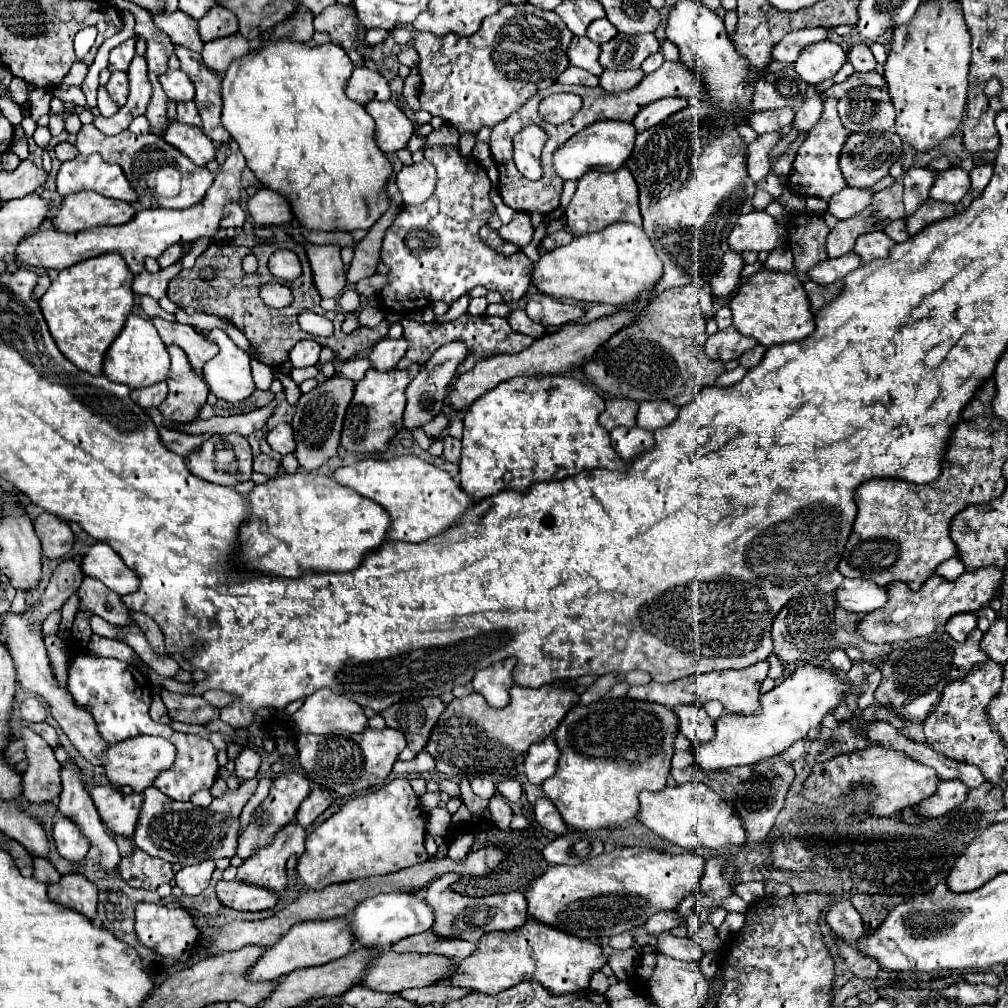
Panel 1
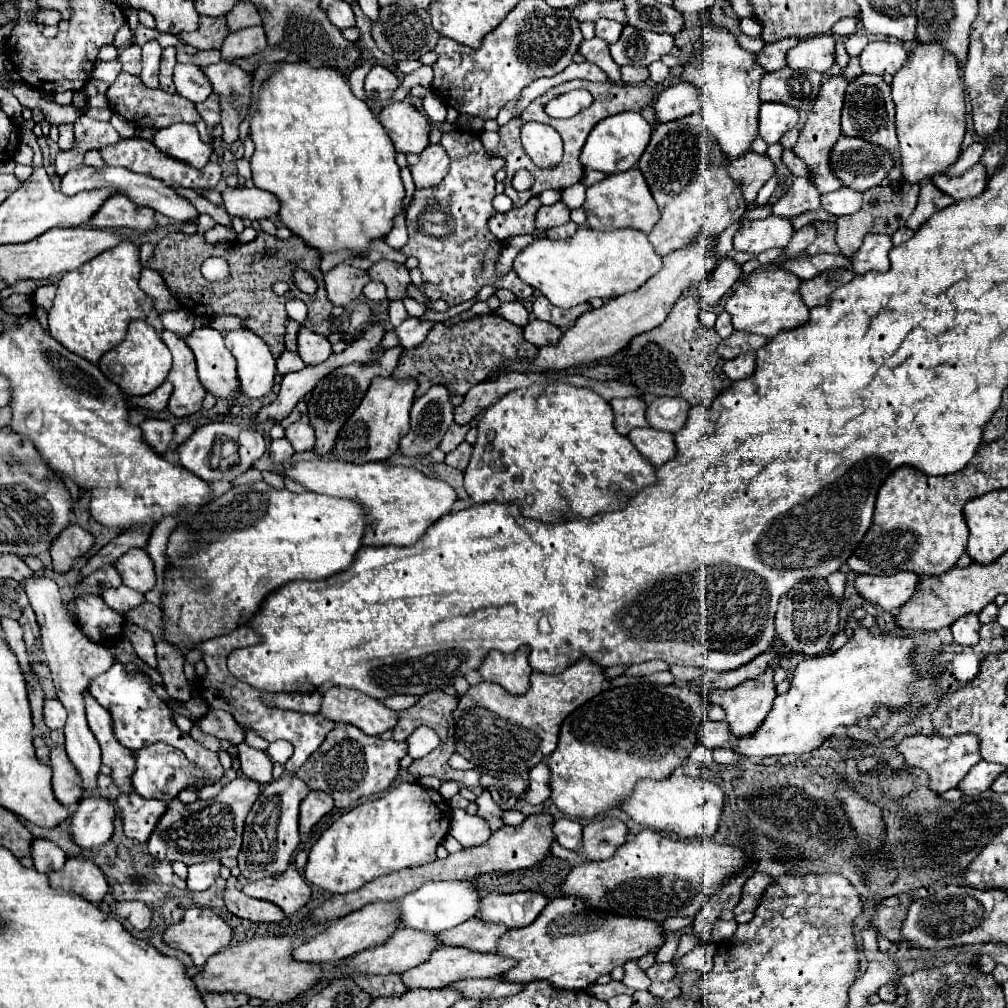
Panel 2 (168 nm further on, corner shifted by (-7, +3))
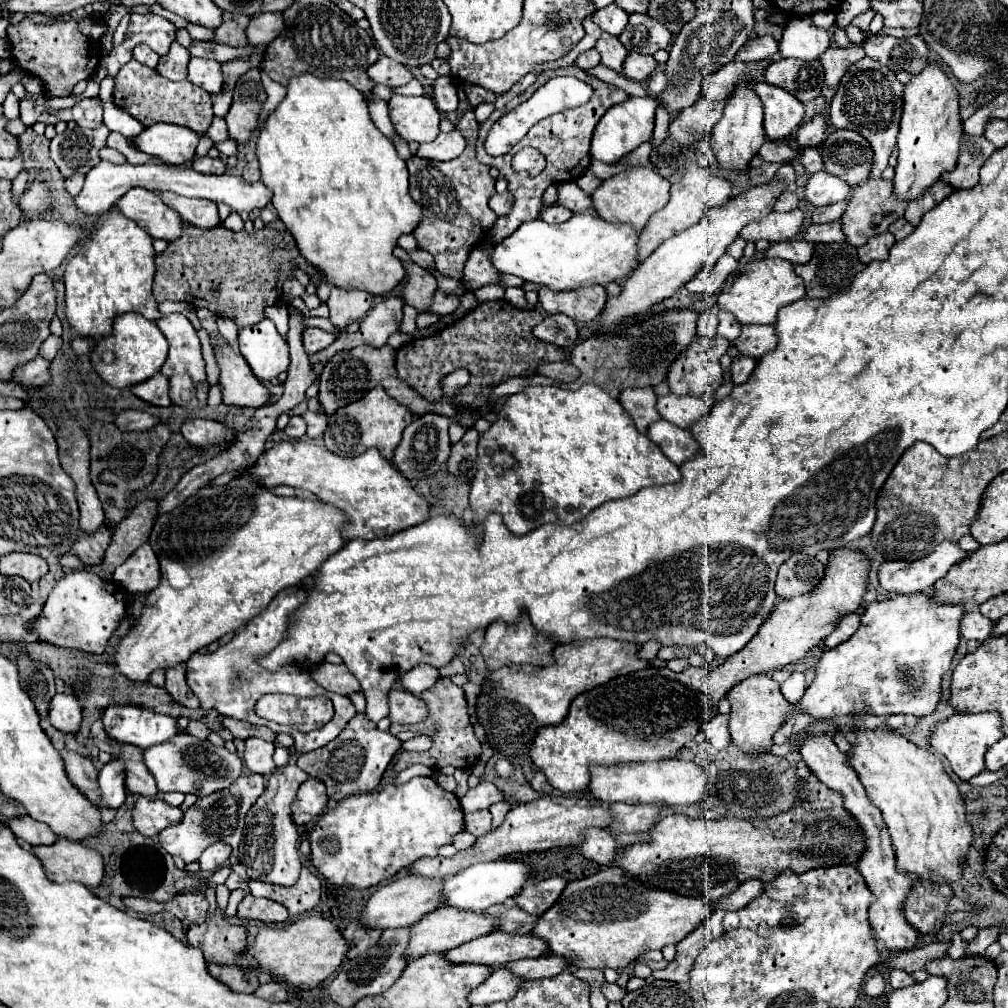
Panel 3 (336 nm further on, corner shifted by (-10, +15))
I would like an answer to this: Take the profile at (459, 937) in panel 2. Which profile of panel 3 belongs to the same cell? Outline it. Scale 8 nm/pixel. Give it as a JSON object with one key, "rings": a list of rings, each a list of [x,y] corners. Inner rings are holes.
{"rings":[[[492,905],[492,909],[486,911],[488,915],[498,917],[498,929],[506,931],[506,933],[520,933],[520,935],[528,935],[532,933],[538,917],[526,913],[520,907],[506,907],[506,905]]]}

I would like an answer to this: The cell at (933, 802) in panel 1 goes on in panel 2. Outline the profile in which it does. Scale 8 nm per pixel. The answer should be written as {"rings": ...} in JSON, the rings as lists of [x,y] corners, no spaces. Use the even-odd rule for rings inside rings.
{"rings":[[[979,761],[959,783],[959,791],[963,795],[979,795],[987,791],[993,783],[993,777],[997,777],[1001,771],[1001,765],[991,765],[989,761]]]}

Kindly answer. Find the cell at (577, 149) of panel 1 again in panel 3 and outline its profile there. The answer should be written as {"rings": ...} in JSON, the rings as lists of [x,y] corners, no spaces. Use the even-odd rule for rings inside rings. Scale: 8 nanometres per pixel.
{"rings":[[[646,95],[646,97],[628,97],[624,103],[610,107],[594,129],[592,147],[590,147],[592,159],[604,161],[604,163],[616,163],[624,155],[632,153],[636,147],[640,147],[644,141],[648,141],[654,131],[656,105],[658,105],[656,99],[652,95]]]}

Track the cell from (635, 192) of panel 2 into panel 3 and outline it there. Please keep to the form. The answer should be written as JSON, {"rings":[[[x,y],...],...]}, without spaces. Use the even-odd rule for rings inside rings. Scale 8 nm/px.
{"rings":[[[628,167],[626,171],[606,179],[594,193],[594,209],[598,215],[608,223],[628,223],[636,231],[642,231],[650,219],[652,213],[662,209],[668,203],[668,191],[670,181],[664,179],[658,171],[648,167]]]}

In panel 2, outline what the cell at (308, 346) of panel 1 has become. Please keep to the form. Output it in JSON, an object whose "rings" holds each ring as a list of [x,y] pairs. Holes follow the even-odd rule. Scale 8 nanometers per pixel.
{"rings":[[[309,329],[299,331],[297,343],[299,343],[299,357],[303,359],[305,365],[319,365],[331,355],[331,343],[327,341],[327,337],[317,335]]]}

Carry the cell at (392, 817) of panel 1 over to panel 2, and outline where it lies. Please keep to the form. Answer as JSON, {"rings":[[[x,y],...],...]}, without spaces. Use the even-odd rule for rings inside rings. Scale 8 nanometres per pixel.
{"rings":[[[405,781],[387,795],[367,799],[341,815],[311,847],[305,877],[329,893],[349,893],[375,877],[435,861],[435,849],[449,831],[451,807],[433,789]]]}

